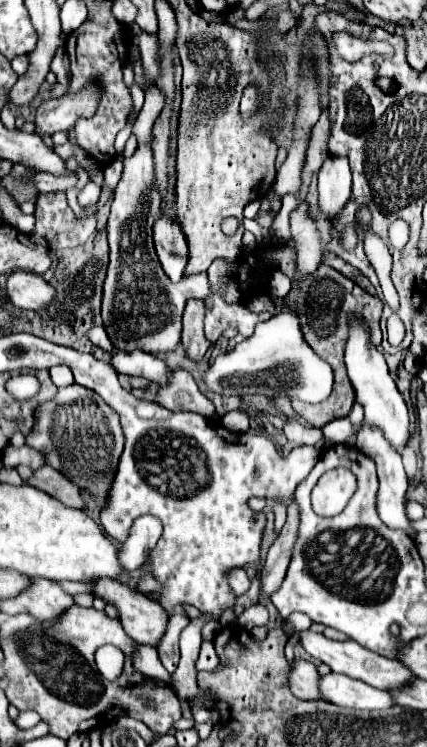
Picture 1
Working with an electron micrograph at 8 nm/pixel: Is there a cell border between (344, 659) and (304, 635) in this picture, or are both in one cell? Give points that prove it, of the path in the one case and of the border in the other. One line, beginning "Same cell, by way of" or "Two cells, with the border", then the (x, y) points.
Same cell, by way of (324, 648)

